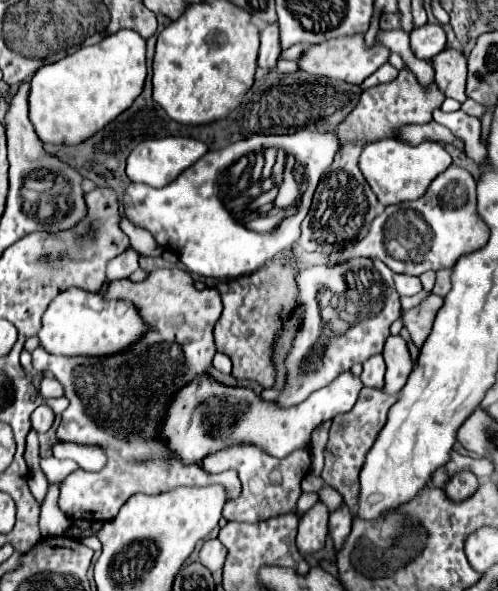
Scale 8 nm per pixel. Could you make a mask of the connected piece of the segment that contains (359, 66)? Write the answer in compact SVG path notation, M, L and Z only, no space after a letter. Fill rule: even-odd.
M355 34L351 38L335 38L317 46L309 46L305 56L299 60L301 70L309 74L321 74L337 80L347 80L351 84L361 84L367 76L371 76L381 64L385 64L389 58L389 50L375 44L371 50L365 48L363 44L363 34Z

